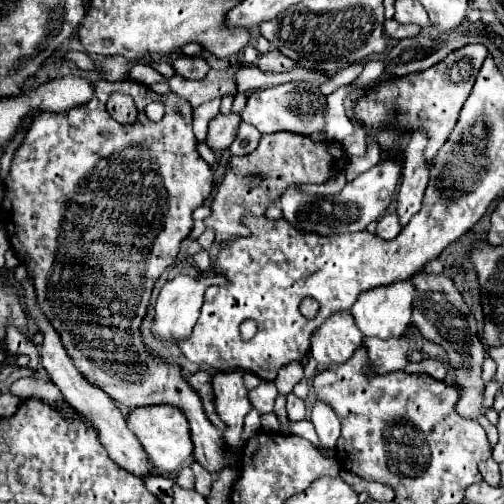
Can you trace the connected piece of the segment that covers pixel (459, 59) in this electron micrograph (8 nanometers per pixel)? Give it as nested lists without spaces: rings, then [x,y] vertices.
[[[466,44],[450,52],[446,60],[434,64],[428,70],[384,82],[378,88],[374,88],[374,92],[356,102],[354,118],[364,122],[370,130],[374,130],[382,150],[394,150],[394,146],[398,146],[398,136],[402,136],[404,132],[424,128],[430,136],[430,144],[424,150],[426,160],[430,162],[434,160],[438,148],[448,140],[452,128],[456,126],[462,102],[466,102],[466,98],[470,96],[474,78],[478,76],[478,70],[486,56],[488,50],[482,44]]]

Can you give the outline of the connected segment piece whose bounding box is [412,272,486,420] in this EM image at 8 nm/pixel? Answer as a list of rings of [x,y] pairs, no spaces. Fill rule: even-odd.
[[[414,274],[412,276],[416,284],[416,298],[414,298],[414,314],[412,314],[412,324],[420,330],[422,336],[432,340],[434,344],[442,346],[448,354],[448,364],[452,366],[452,372],[456,380],[466,380],[464,384],[454,384],[454,388],[460,392],[458,400],[458,414],[464,418],[478,418],[484,412],[484,380],[482,380],[482,362],[486,356],[484,344],[478,336],[478,324],[476,318],[472,316],[470,308],[466,306],[462,294],[456,290],[454,282],[440,274],[440,276],[430,276],[430,274]]]

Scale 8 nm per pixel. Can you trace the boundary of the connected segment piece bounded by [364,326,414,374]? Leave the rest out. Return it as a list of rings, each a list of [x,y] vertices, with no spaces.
[[[408,326],[408,330],[390,340],[380,340],[380,338],[366,338],[366,348],[370,356],[370,370],[376,374],[392,372],[392,370],[402,370],[408,362],[408,346],[410,346],[410,336],[414,332],[414,326]]]

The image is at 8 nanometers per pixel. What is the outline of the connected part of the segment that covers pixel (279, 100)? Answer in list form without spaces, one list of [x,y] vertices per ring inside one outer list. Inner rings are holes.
[[[288,82],[264,90],[254,90],[248,96],[246,108],[242,110],[242,120],[252,124],[254,128],[260,130],[260,134],[272,134],[272,132],[294,132],[294,134],[314,134],[324,130],[326,120],[324,120],[324,108],[326,100],[318,98],[316,92],[310,92],[304,88],[304,82]]]

